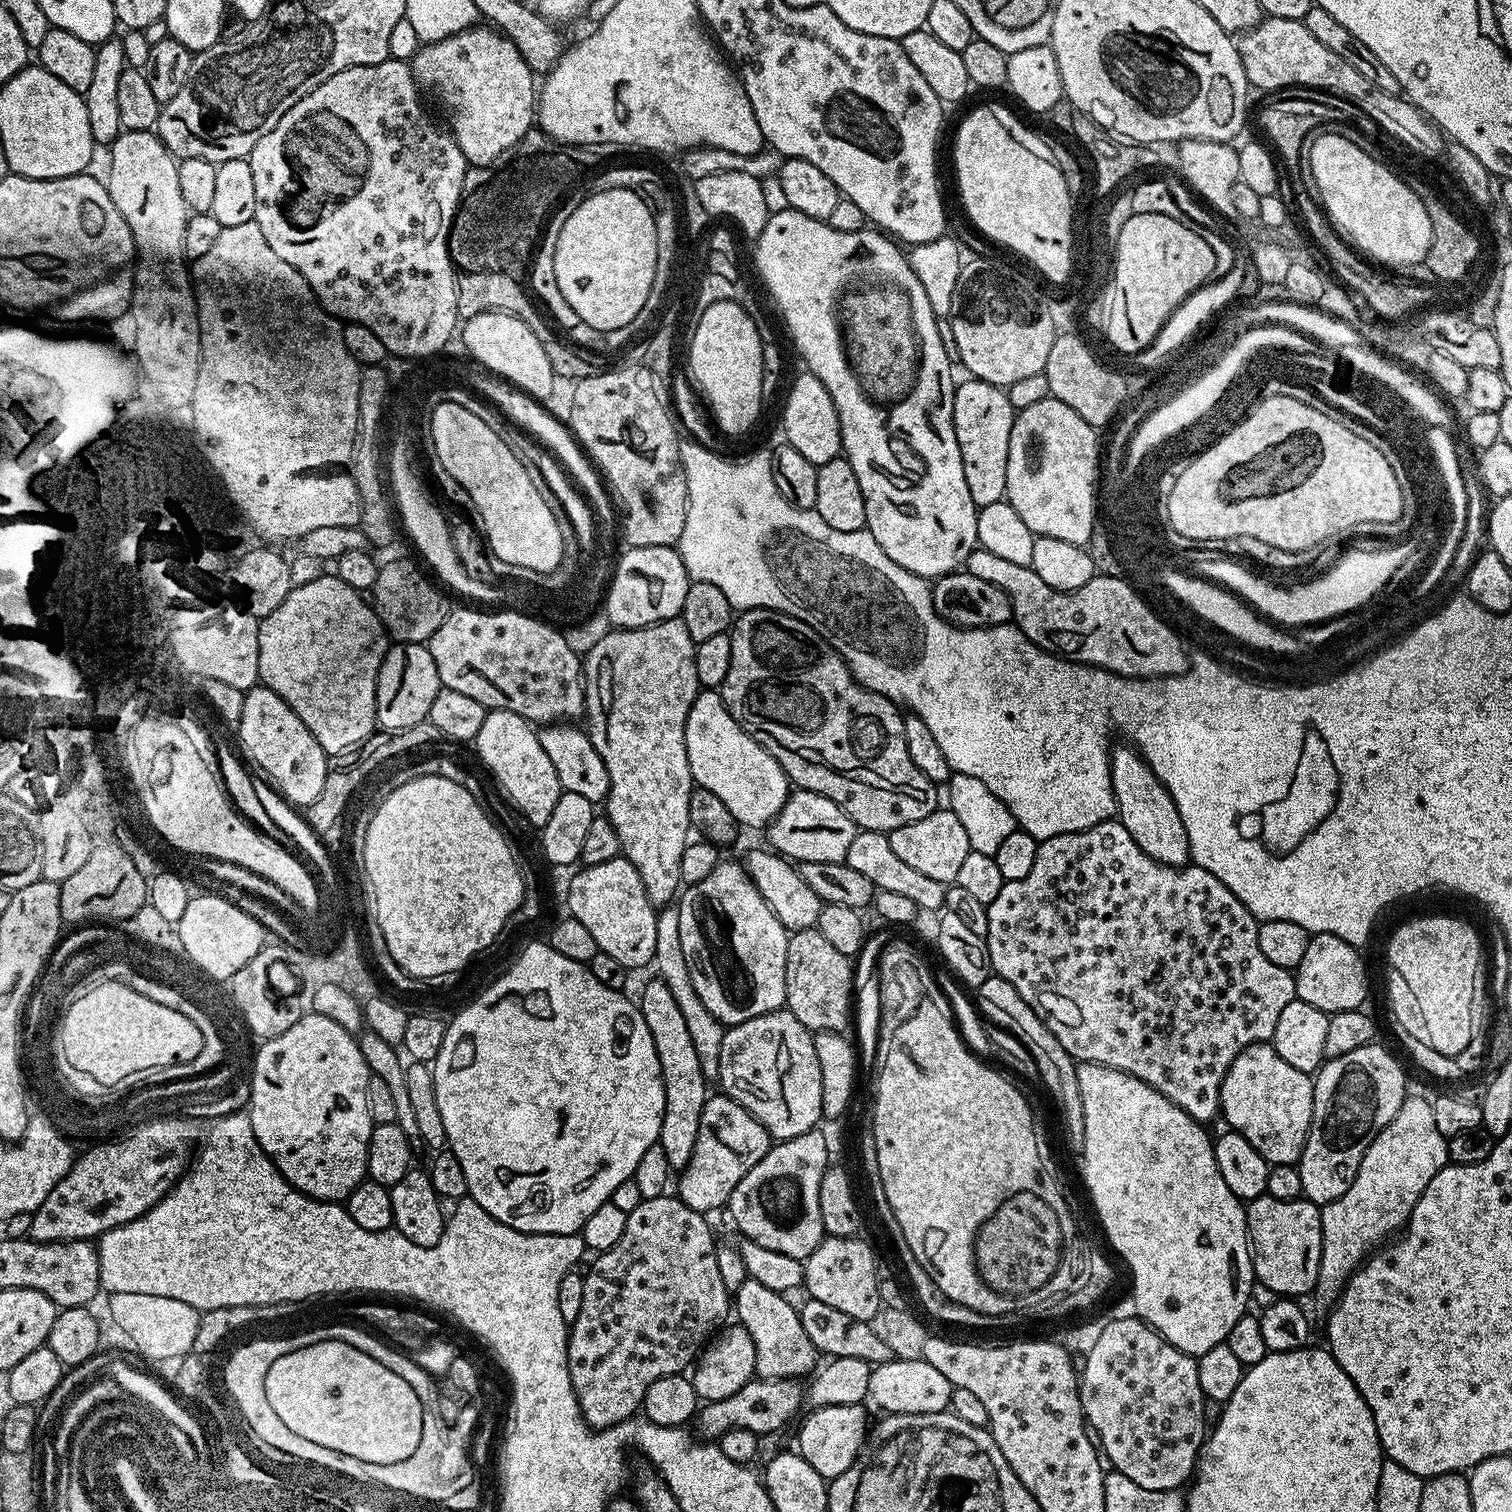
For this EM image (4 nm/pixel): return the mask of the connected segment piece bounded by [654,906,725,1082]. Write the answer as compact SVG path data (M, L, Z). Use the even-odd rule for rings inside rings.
M668 906L659 911L656 917L656 937L654 938L655 975L670 986L670 994L674 994L674 1002L678 1002L678 1010L682 1010L682 1018L694 1041L694 1050L698 1053L698 1062L702 1062L702 1074L709 1082L719 1081L720 1055L722 1054L722 1038L725 1025L721 1024L706 1006L702 1006L702 998L698 998L698 990L694 990L694 982L690 982L690 966L686 966L686 954L682 954L682 938L678 935L678 907Z

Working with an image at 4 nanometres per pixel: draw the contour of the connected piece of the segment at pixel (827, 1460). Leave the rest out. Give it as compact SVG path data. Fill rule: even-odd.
M821 1404L811 1409L812 1413L800 1424L800 1448L798 1454L825 1481L831 1482L850 1468L860 1455L870 1431L867 1407L864 1404Z

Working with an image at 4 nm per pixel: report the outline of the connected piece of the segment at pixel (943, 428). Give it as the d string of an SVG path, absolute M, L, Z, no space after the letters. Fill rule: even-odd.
M784 206L781 212L773 211L768 217L766 226L762 230L762 234L755 237L756 244L756 268L760 271L760 276L764 279L764 284L768 287L768 292L772 295L772 300L776 303L776 308L780 311L780 316L784 319L784 324L788 327L788 332L792 335L792 340L796 343L796 348L800 351L800 356L805 360L807 371L812 372L826 386L826 390L830 394L830 398L834 402L838 410L840 418L840 433L842 434L844 447L843 455L850 462L850 466L854 466L854 474L858 474L858 484L862 486L862 498L866 502L866 530L870 534L874 534L874 542L878 542L878 546L882 546L882 550L886 550L886 554L890 554L890 558L894 558L894 562L898 562L898 566L902 566L906 570L910 570L914 574L925 578L935 578L937 576L945 576L951 572L963 569L968 562L968 556L978 547L976 535L978 534L978 518L977 506L974 498L970 498L970 486L966 486L966 474L962 470L962 454L958 450L958 438L954 434L954 394L956 393L957 381L952 380L952 368L954 362L947 356L946 346L943 344L944 332L940 328L941 321L934 314L934 310L930 306L930 298L926 296L926 289L922 286L922 282L918 280L918 274L914 274L912 264L908 261L905 249L893 237L885 234L880 230L863 230L861 232L843 233L842 230L835 229L834 226L828 224L827 220L815 220L810 218L810 214L802 214L798 210Z

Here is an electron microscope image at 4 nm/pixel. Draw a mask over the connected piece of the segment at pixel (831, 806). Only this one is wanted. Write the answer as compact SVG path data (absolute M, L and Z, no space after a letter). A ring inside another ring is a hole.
M803 790L793 791L789 795L780 813L766 828L769 840L767 843L779 855L800 864L806 862L844 863L846 850L850 850L850 842L854 842L857 831L853 820L834 802L830 802L830 798Z

